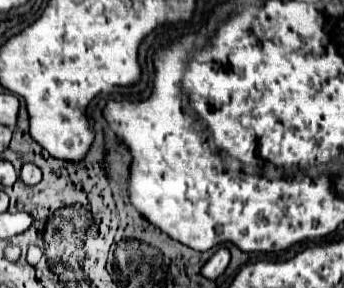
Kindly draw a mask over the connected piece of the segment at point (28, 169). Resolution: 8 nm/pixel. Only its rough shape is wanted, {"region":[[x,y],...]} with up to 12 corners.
{"region":[[24,163],[20,179],[26,185],[36,185],[42,179],[34,163]]}

